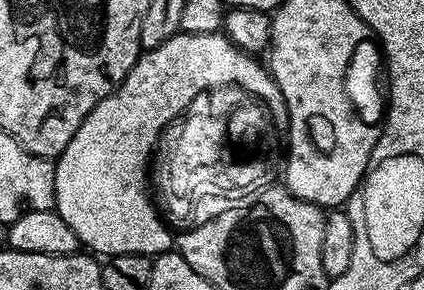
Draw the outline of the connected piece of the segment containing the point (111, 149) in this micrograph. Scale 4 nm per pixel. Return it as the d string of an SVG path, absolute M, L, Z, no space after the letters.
M180 32L165 40L165 44L140 53L123 83L85 116L81 128L77 128L73 140L55 162L55 209L84 247L92 246L87 248L99 256L158 256L172 249L173 234L163 234L163 226L155 222L155 214L147 210L147 198L143 198L143 157L147 146L195 90L215 86L215 82L251 77L275 103L280 103L281 88L277 88L270 69L259 60L233 45L223 32Z

